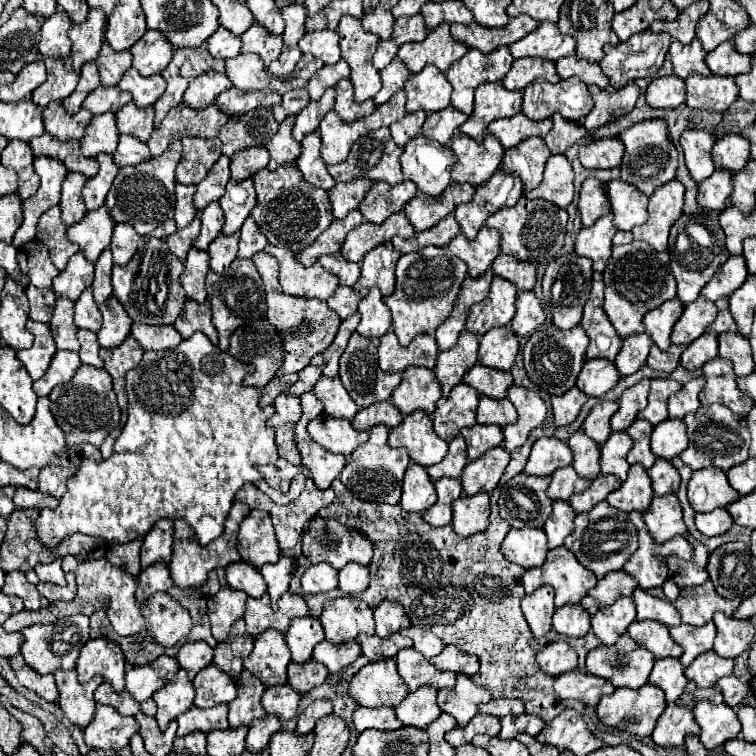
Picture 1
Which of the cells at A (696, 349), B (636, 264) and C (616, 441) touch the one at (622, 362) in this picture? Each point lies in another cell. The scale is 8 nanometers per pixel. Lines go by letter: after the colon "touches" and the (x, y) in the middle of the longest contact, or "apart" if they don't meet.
A: apart
B: touches (634, 333)
C: apart

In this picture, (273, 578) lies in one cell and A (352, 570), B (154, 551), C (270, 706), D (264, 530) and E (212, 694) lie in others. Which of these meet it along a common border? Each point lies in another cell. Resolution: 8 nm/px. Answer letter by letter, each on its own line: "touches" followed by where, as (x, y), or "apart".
A: apart
B: apart
C: apart
D: touches (270, 563)
E: apart

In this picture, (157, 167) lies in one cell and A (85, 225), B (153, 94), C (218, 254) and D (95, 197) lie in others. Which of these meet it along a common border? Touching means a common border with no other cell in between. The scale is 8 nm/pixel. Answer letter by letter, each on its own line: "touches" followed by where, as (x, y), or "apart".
A: touches (110, 213)
B: apart
C: apart
D: touches (111, 185)

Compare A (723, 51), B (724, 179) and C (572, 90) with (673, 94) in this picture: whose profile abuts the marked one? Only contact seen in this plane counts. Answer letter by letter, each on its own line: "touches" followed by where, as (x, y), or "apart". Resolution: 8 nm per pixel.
A: apart
B: apart
C: apart

